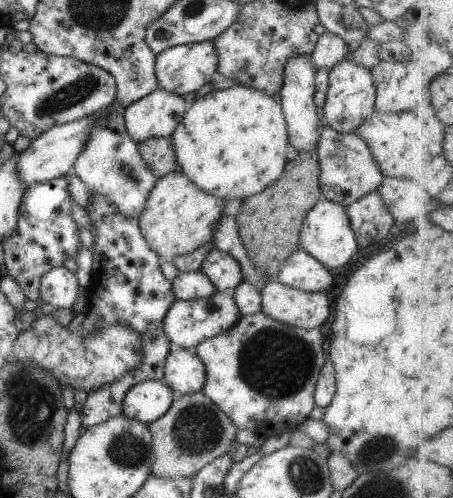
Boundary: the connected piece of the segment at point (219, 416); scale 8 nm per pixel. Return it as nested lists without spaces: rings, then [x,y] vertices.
[[[203,391],[193,392],[190,394],[176,395],[172,406],[168,412],[157,418],[154,422],[149,424],[153,436],[154,462],[152,462],[152,476],[159,476],[160,478],[172,479],[174,478],[192,478],[197,472],[200,472],[212,460],[220,458],[222,454],[228,452],[228,448],[232,442],[235,442],[235,434],[237,428],[233,425],[230,417],[220,410],[212,400],[210,400]]]

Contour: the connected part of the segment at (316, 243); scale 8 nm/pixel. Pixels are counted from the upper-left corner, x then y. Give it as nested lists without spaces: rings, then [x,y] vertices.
[[[322,199],[316,203],[306,214],[300,229],[300,249],[309,252],[331,271],[344,266],[358,250],[357,238],[350,224],[345,206]]]

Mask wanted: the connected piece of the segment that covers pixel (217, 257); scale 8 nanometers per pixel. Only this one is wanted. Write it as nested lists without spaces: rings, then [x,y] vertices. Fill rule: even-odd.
[[[216,248],[206,254],[200,270],[210,279],[217,291],[236,288],[243,280],[238,260]]]

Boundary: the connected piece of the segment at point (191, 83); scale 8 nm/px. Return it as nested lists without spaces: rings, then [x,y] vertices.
[[[212,41],[167,48],[155,58],[157,86],[176,96],[197,92],[204,84],[217,78],[218,63],[218,51],[214,48]]]

